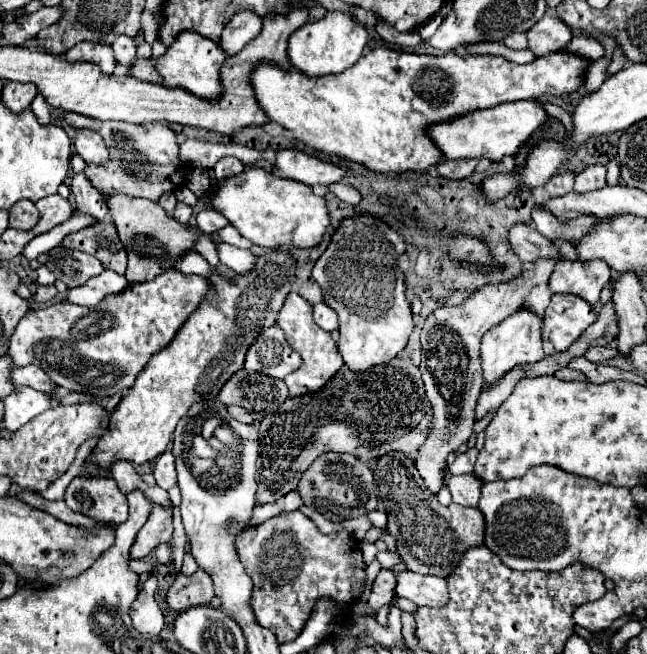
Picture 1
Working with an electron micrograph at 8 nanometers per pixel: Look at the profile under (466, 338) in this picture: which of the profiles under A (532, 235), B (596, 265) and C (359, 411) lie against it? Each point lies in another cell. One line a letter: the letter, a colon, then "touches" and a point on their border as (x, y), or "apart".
A: touches (542, 259)
B: touches (552, 272)
C: touches (430, 411)

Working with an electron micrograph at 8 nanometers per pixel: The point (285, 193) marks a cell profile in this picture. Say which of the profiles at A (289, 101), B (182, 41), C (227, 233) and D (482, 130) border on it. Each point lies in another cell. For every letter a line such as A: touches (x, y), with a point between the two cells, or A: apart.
A: apart
B: apart
C: touches (241, 235)
D: apart

